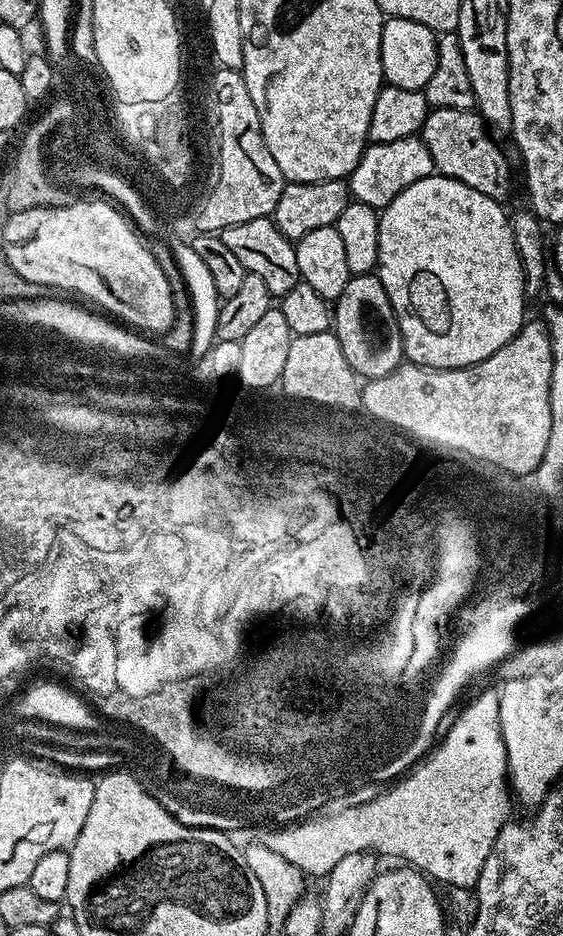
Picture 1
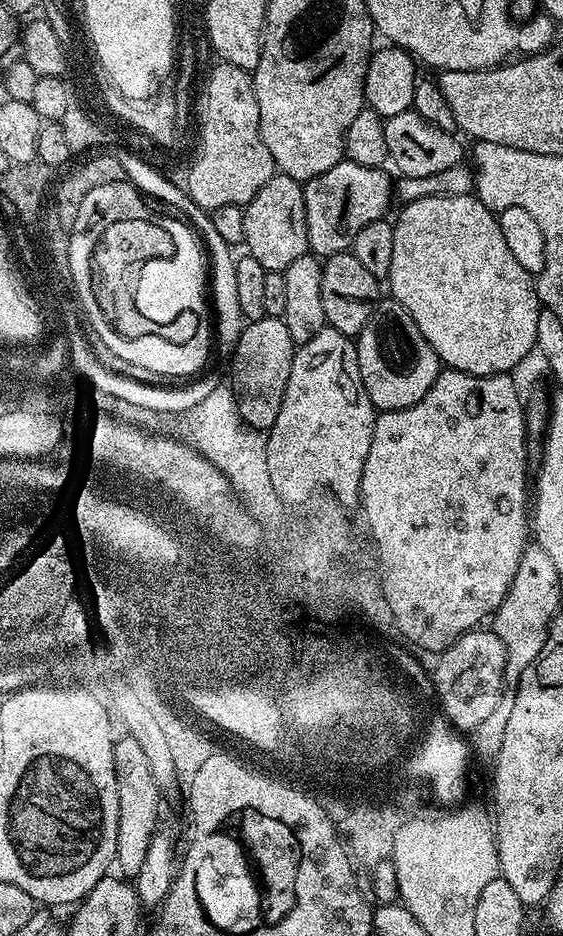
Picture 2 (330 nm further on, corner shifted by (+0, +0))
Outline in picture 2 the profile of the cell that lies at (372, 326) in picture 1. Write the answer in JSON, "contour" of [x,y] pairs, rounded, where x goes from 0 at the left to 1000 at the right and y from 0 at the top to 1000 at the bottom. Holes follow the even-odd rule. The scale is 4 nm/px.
{"contour":[[[694,318],[668,322],[668,330],[657,335],[650,348],[643,348],[629,366],[650,421],[661,435],[675,440],[735,434],[735,429],[771,412],[785,396],[778,378],[764,365],[750,361],[750,353],[742,353],[735,340],[728,340],[725,332]]]}

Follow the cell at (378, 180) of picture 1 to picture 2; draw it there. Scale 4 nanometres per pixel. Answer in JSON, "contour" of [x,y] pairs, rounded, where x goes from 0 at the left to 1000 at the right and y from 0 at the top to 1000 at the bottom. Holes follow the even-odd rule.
{"contour":[[[613,169],[540,197],[544,250],[549,266],[560,272],[581,276],[620,268],[643,241],[657,241],[657,237],[691,230],[689,217],[700,214],[700,192],[686,185],[682,179],[636,177],[636,173]]]}

